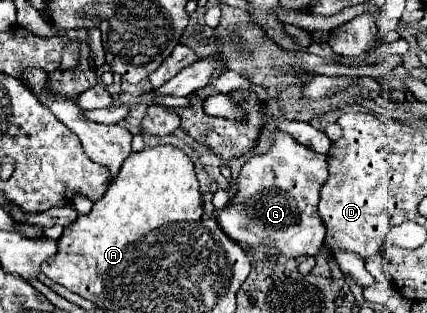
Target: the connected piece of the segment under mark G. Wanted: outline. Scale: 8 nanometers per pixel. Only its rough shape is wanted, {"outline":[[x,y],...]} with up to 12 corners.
{"outline":[[276,130],[216,222],[236,244],[314,256],[326,156]]}

